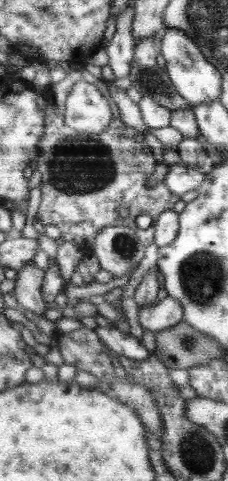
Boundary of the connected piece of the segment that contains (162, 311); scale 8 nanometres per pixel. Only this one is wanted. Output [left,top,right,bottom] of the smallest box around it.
[138,295,183,331]

